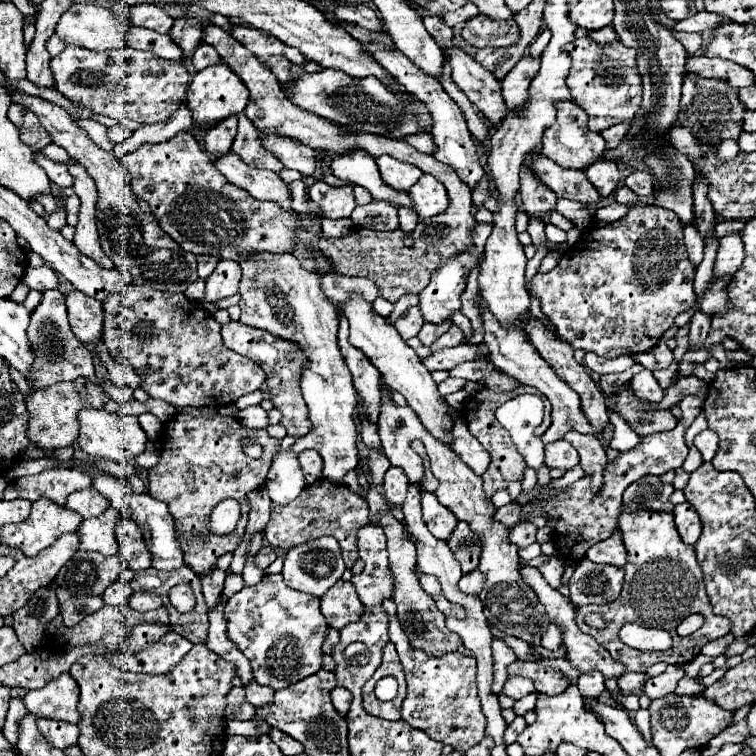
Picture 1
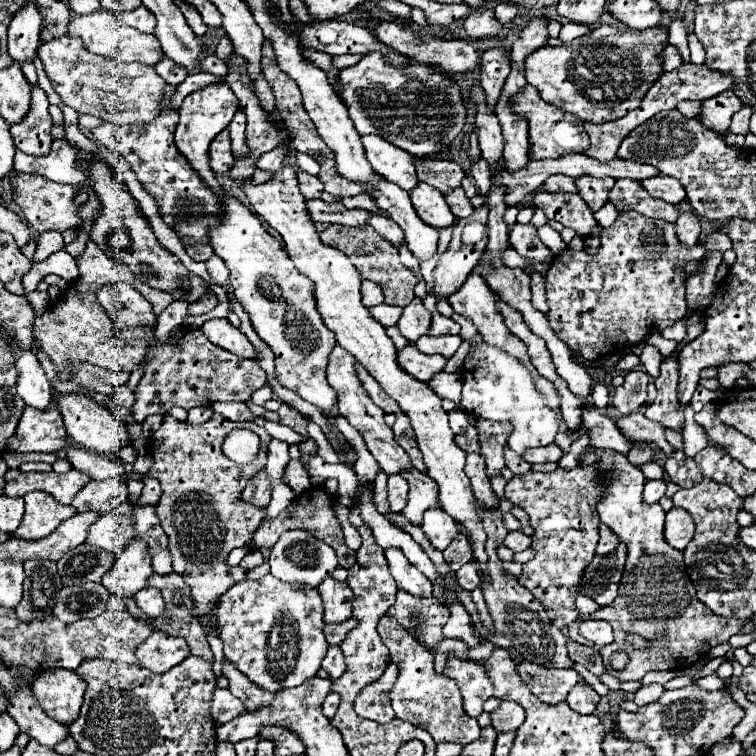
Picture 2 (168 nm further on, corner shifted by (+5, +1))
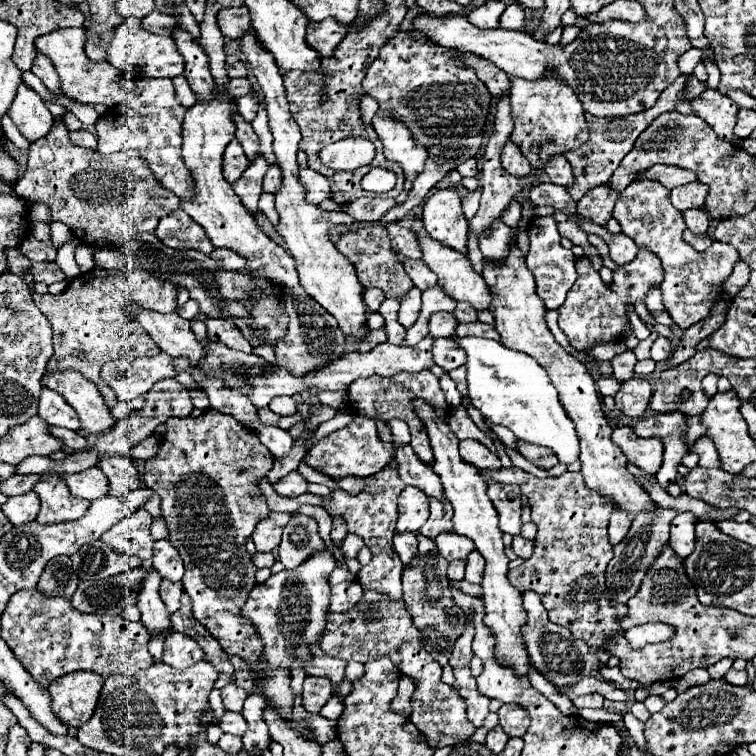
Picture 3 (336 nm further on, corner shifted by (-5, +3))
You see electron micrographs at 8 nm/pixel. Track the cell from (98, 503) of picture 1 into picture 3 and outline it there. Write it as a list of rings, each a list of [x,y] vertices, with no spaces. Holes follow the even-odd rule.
[[[104,455],[98,459],[98,467],[110,479],[110,495],[124,495],[140,487],[134,459],[128,455]]]

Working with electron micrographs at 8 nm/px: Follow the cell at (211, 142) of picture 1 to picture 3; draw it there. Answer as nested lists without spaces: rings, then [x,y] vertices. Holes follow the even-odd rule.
[[[232,139],[224,151],[224,179],[228,183],[234,183],[236,179],[240,179],[248,165],[250,163],[248,159],[244,159],[244,151],[240,151],[240,145],[236,143],[236,139]]]

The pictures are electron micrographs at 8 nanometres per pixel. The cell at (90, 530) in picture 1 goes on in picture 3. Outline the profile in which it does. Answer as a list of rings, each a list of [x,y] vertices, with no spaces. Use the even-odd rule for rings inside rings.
[[[142,509],[136,511],[136,515],[130,515],[116,523],[110,531],[102,535],[102,541],[112,549],[138,555],[142,561],[150,561],[154,547],[154,539],[150,537],[150,525],[152,517],[146,509]]]

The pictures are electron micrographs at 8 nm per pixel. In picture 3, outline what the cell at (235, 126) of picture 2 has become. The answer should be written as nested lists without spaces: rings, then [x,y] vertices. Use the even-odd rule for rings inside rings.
[[[248,93],[240,99],[236,99],[236,105],[238,105],[238,113],[246,119],[246,121],[252,121],[258,113],[258,99],[254,93]]]

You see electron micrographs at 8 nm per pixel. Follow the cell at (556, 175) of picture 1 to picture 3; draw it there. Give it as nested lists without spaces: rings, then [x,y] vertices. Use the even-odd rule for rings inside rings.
[[[554,155],[548,159],[548,163],[544,165],[544,173],[548,175],[548,179],[556,185],[564,185],[568,187],[568,183],[572,183],[572,169],[568,167],[568,161],[562,155]]]

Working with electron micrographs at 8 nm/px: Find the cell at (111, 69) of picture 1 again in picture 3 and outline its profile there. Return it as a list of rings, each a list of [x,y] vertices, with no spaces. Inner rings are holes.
[[[82,27],[56,29],[52,33],[36,37],[34,45],[40,53],[44,53],[52,61],[56,73],[60,75],[64,95],[68,95],[80,103],[90,103],[90,105],[102,103],[106,107],[112,107],[112,105],[118,105],[124,101],[128,87],[122,81],[122,73],[116,71],[116,67],[112,67],[106,61],[104,63],[92,63],[86,57],[86,53],[84,53],[84,29]]]

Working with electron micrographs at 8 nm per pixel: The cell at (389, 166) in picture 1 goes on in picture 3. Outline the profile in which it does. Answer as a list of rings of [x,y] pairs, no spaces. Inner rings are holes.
[[[376,113],[372,125],[384,145],[386,159],[396,161],[404,169],[406,179],[414,181],[416,175],[424,169],[424,161],[428,157],[426,147],[414,141],[406,123],[396,121],[386,113]]]

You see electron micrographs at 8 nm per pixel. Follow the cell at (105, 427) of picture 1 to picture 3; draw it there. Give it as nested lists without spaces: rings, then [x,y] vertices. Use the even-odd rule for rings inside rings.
[[[72,369],[52,371],[52,375],[46,373],[42,377],[42,387],[60,393],[66,403],[76,409],[84,433],[104,433],[106,429],[114,427],[116,419],[104,405],[102,395],[98,393],[96,385],[90,383],[82,373]]]

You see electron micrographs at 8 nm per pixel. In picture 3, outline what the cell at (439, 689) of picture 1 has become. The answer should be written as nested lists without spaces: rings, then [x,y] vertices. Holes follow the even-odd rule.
[[[364,591],[362,599],[356,603],[354,609],[346,613],[326,615],[320,649],[330,657],[338,657],[344,661],[358,661],[358,663],[366,663],[368,659],[378,659],[388,655],[390,661],[404,675],[416,681],[410,721],[426,737],[426,743],[432,749],[458,745],[474,735],[476,727],[472,727],[472,723],[468,723],[466,719],[464,699],[460,699],[460,695],[456,695],[456,691],[450,685],[444,685],[440,681],[442,667],[424,649],[420,631],[414,627],[412,615],[406,611],[402,599],[394,601],[384,593]]]

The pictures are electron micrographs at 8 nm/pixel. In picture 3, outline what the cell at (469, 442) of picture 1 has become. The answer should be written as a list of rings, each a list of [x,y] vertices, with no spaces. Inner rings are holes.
[[[488,483],[488,497],[492,499],[498,517],[500,517],[500,531],[510,535],[520,535],[520,489],[516,485],[500,485]]]

